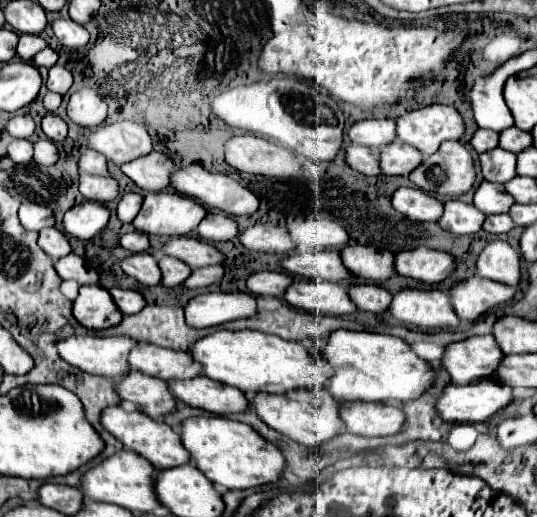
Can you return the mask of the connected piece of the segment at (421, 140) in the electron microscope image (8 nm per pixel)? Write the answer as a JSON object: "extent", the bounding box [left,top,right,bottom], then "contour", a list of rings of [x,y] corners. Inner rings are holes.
{"extent":[397,105,465,157],"contour":[[[429,105],[397,117],[397,139],[413,145],[425,157],[435,153],[445,139],[459,141],[465,121],[455,107]]]}

